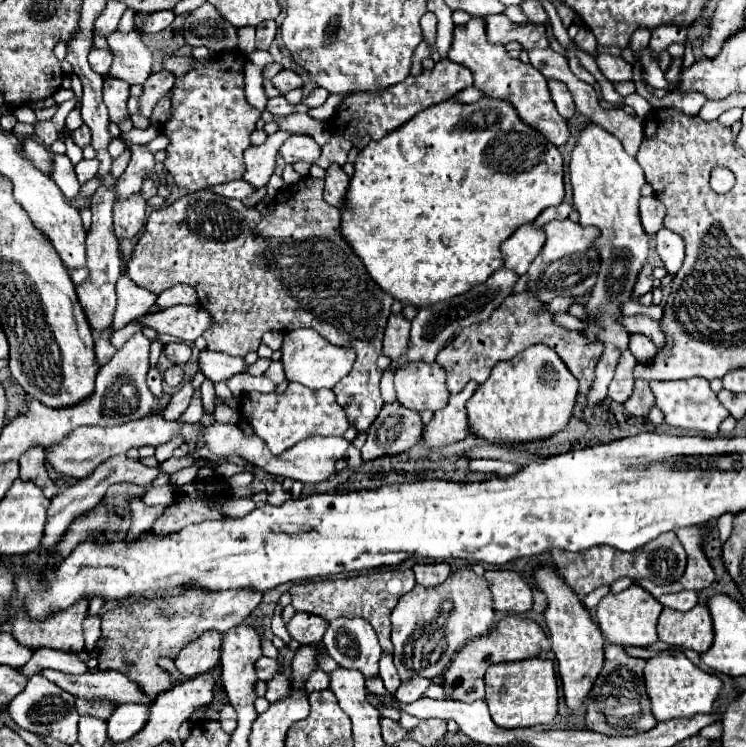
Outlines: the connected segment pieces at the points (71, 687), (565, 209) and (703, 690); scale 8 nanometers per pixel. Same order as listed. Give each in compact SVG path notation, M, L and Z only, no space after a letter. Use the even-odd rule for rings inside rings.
M44 668L40 670L44 678L58 684L62 690L78 696L78 698L108 698L116 704L134 702L134 704L150 704L148 696L140 692L140 688L130 682L120 672L86 672L86 674L66 674L60 670Z
M562 202L562 204L558 204L558 206L550 206L550 208L546 208L538 218L536 218L536 226L538 224L548 224L550 220L562 220L562 218L568 218L568 214L572 212L574 208L572 208L572 204L566 204L566 202Z
M664 650L658 656L646 660L644 684L648 698L652 702L652 714L658 722L674 718L692 718L694 714L708 714L718 700L722 690L722 680L708 670L692 664L682 650Z

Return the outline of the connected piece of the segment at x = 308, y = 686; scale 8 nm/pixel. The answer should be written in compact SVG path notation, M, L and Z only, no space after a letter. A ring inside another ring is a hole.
M314 670L314 672L306 678L306 682L302 684L304 694L312 694L314 690L324 690L324 688L328 688L328 676L326 676L322 670Z

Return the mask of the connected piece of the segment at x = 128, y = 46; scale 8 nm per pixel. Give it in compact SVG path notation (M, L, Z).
M112 32L106 36L114 64L104 78L120 78L128 84L146 84L152 74L152 54L136 32Z

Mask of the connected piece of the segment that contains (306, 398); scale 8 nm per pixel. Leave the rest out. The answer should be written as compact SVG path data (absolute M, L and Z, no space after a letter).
M294 382L282 394L250 392L240 396L240 414L250 422L254 434L268 444L272 454L282 454L284 450L310 436L342 436L348 430L348 418L336 404L332 390L310 390Z

